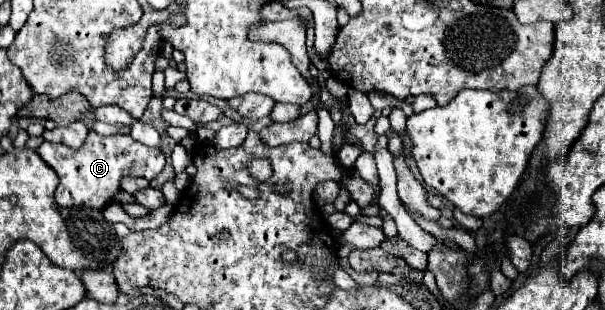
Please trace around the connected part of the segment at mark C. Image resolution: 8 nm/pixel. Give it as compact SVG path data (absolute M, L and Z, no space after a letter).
M89 130L89 136L81 150L71 150L65 144L43 142L37 148L37 154L59 176L55 200L63 208L87 206L87 208L101 210L113 200L113 194L119 190L123 176L129 174L129 176L141 176L141 178L153 180L165 166L165 156L161 154L161 150L139 144L131 136L123 136L123 134L101 136L95 130Z

